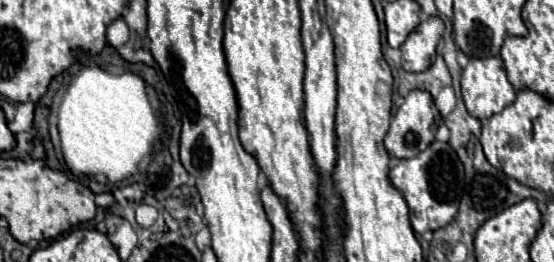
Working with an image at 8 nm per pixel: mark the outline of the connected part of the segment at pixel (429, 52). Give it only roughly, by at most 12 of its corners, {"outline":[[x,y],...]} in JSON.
{"outline":[[443,20],[421,22],[401,44],[401,68],[423,72],[435,60]]}

